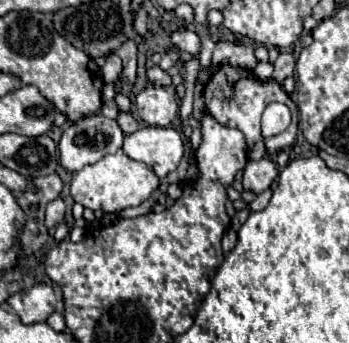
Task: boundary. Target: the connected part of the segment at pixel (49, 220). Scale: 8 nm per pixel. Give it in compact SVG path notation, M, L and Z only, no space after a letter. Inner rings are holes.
M55 198L47 204L47 212L45 212L45 226L49 230L55 228L55 224L59 224L63 220L63 214L66 211L66 204L61 198Z

